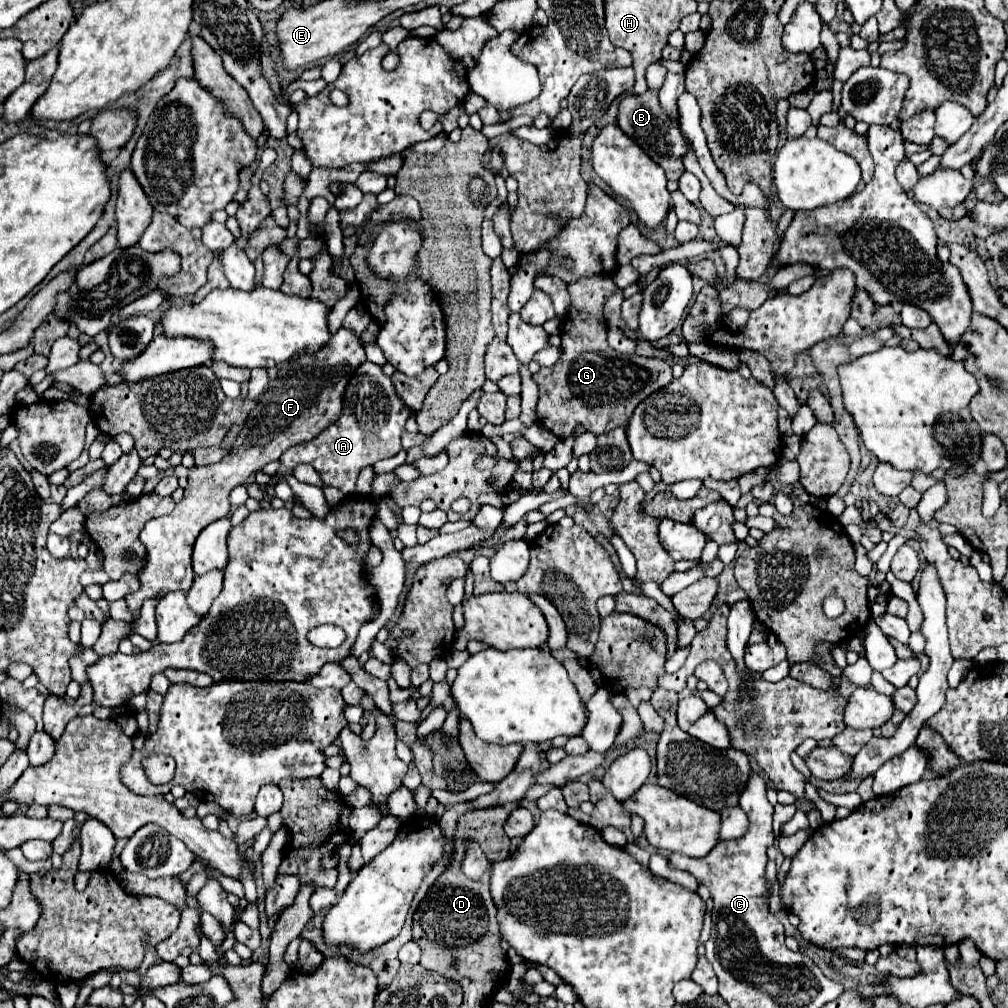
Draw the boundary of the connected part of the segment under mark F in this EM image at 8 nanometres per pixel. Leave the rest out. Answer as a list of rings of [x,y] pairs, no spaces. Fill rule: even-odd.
[[[341,327],[331,337],[325,349],[315,355],[301,355],[297,361],[289,363],[287,367],[279,367],[277,373],[271,375],[269,387],[259,395],[257,405],[249,411],[249,417],[245,419],[243,429],[229,455],[225,455],[219,463],[197,469],[193,467],[189,471],[185,497],[169,515],[151,519],[141,531],[141,541],[147,547],[147,565],[139,573],[141,589],[125,597],[135,617],[139,617],[139,609],[145,599],[165,595],[169,591],[189,589],[195,577],[191,567],[191,553],[201,529],[229,515],[229,493],[237,485],[243,485],[267,463],[277,461],[289,447],[301,441],[311,441],[313,437],[317,437],[317,433],[337,421],[343,409],[345,385],[349,383],[349,377],[355,373],[355,369],[359,369],[359,365],[363,365],[365,361],[365,349],[359,343],[357,335]]]

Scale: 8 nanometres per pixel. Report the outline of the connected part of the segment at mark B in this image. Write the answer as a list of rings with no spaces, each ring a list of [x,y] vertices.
[[[647,89],[643,95],[625,95],[619,103],[617,123],[619,127],[657,163],[665,169],[667,179],[681,177],[681,161],[689,149],[689,141],[683,137],[679,121],[669,117],[657,99],[657,89]]]

